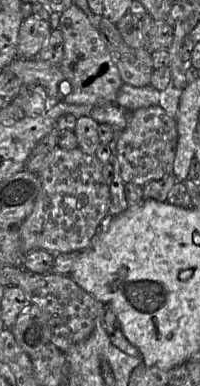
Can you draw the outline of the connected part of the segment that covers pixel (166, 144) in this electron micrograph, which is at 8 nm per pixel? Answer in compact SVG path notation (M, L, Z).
M160 106L136 110L117 142L117 159L124 183L140 187L152 180L160 180L172 174L178 141L177 123Z

